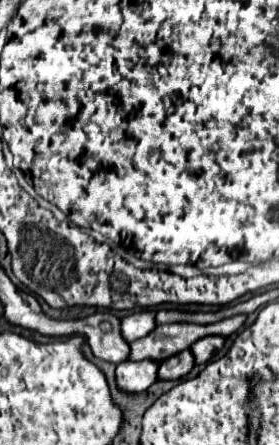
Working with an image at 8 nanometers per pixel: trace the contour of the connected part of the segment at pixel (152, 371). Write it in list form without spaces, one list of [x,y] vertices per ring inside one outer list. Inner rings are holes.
[[[125,360],[117,366],[117,386],[127,392],[143,392],[157,380],[155,360]]]

